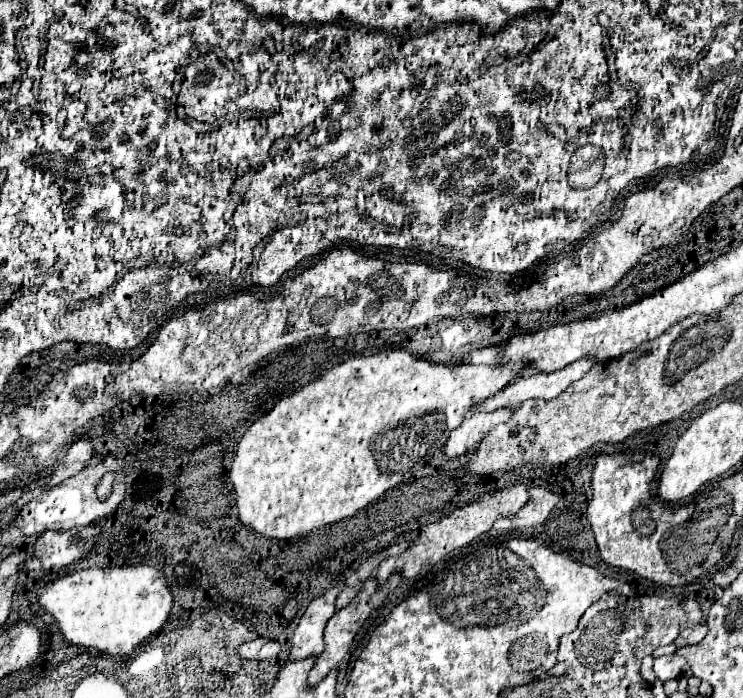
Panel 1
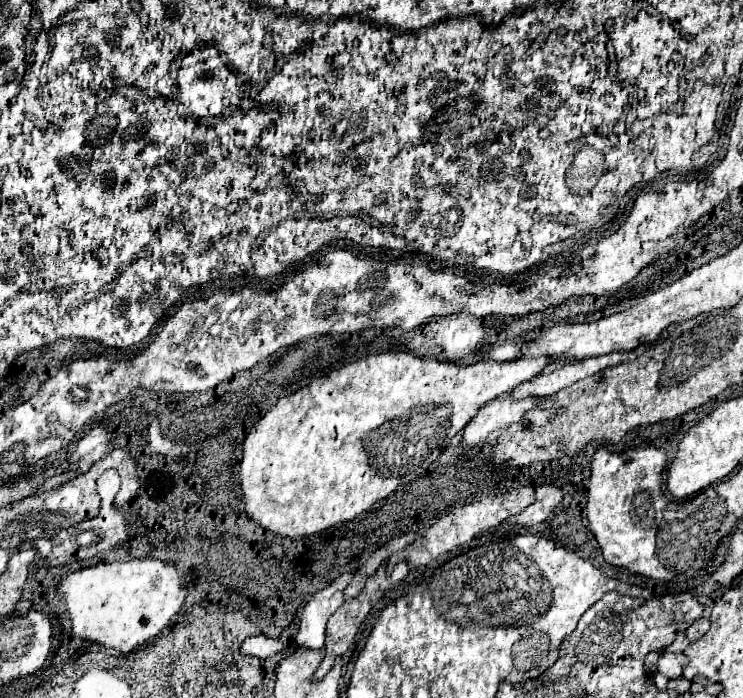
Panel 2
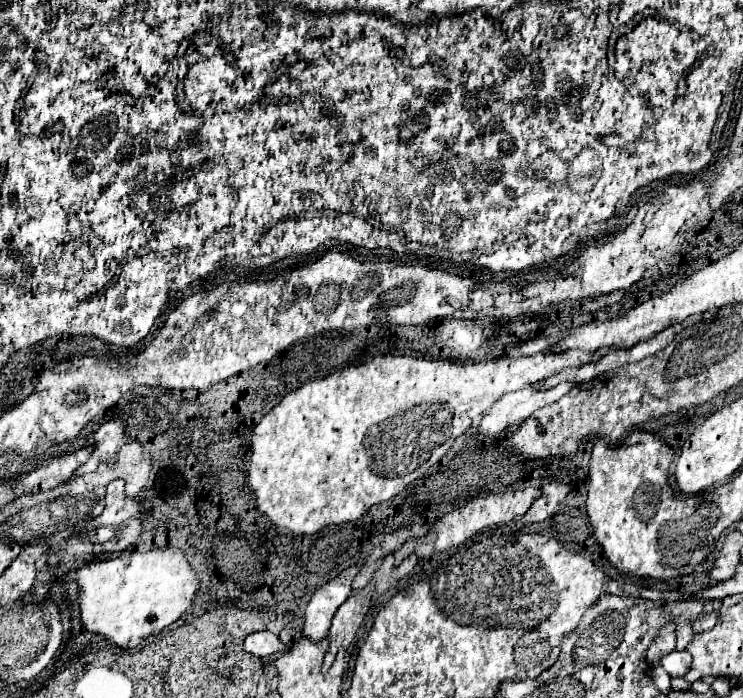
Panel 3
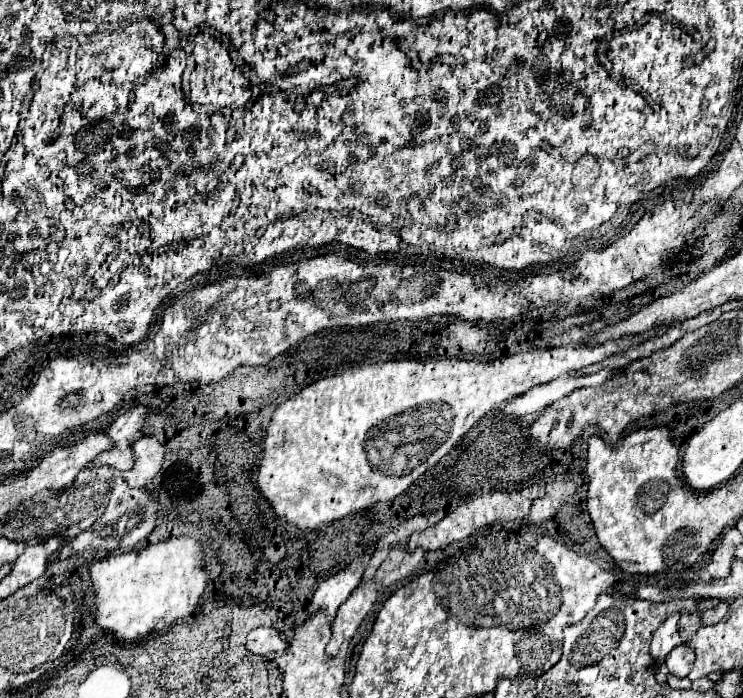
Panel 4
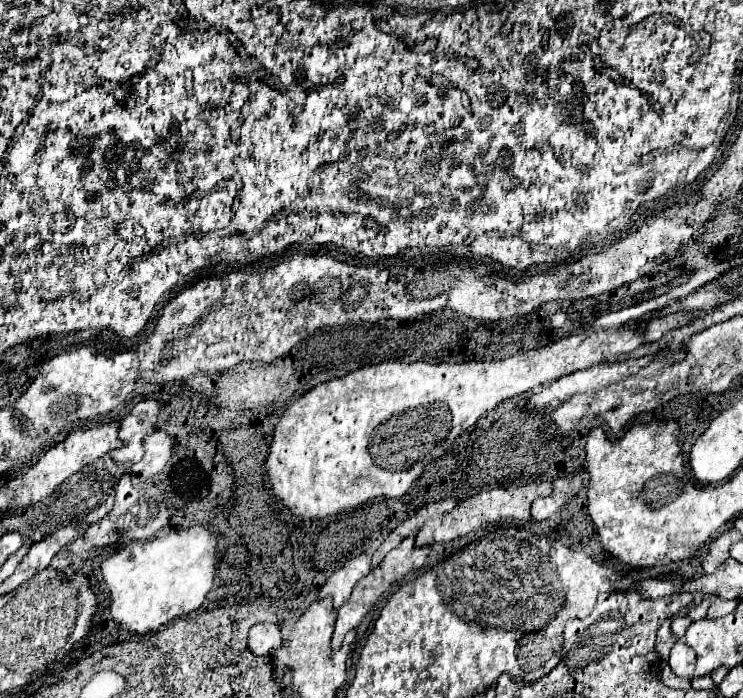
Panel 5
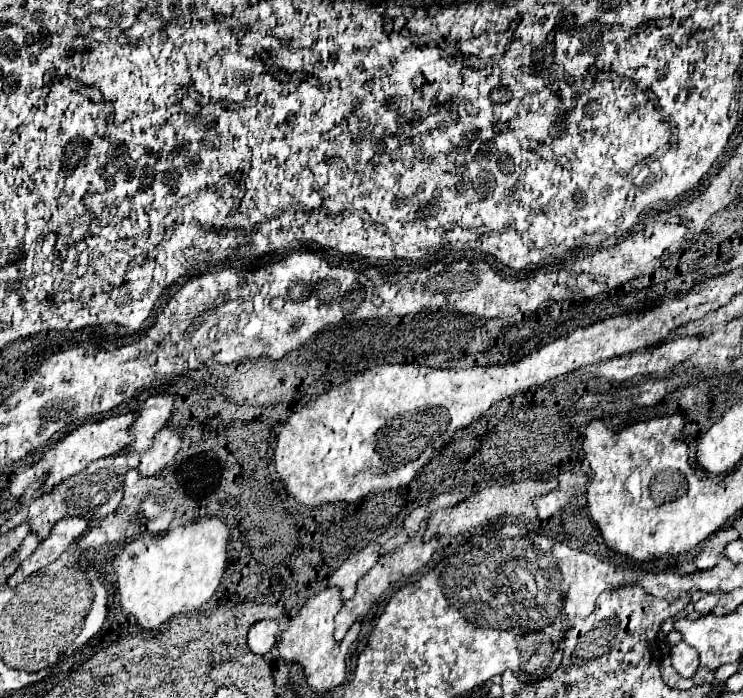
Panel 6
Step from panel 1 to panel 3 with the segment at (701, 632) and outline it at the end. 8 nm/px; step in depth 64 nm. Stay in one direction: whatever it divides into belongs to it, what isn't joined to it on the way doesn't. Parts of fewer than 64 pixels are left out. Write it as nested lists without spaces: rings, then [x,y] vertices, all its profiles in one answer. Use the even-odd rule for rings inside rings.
[[[706,612],[706,614],[700,614],[694,622],[694,632],[706,632],[710,630],[714,624],[718,622],[718,614],[716,612]]]

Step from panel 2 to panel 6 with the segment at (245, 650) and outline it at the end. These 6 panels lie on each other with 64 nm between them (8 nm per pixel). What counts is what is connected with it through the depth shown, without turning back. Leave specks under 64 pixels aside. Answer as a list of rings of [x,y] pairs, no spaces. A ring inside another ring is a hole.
[[[260,620],[248,630],[248,646],[254,654],[266,654],[274,648],[280,628],[276,620]]]

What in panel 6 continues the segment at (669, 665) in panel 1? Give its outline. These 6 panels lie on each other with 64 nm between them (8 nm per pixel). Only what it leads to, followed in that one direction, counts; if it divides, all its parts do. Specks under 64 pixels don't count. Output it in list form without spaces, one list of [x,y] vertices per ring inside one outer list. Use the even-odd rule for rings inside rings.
[[[684,640],[678,642],[678,644],[672,648],[670,658],[672,658],[672,666],[674,666],[684,678],[692,678],[694,672],[698,670],[698,664],[700,664],[696,648],[692,648],[690,644],[684,644]]]

